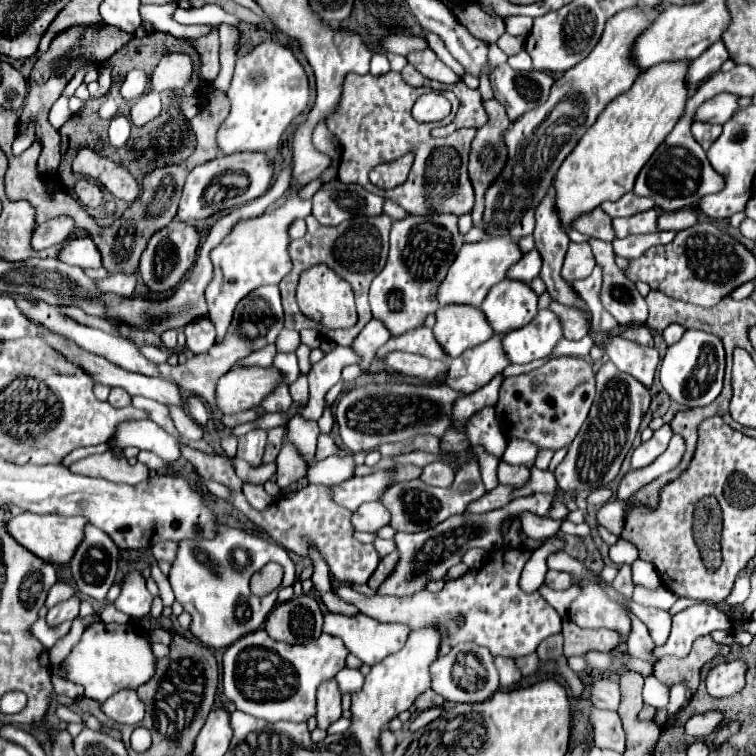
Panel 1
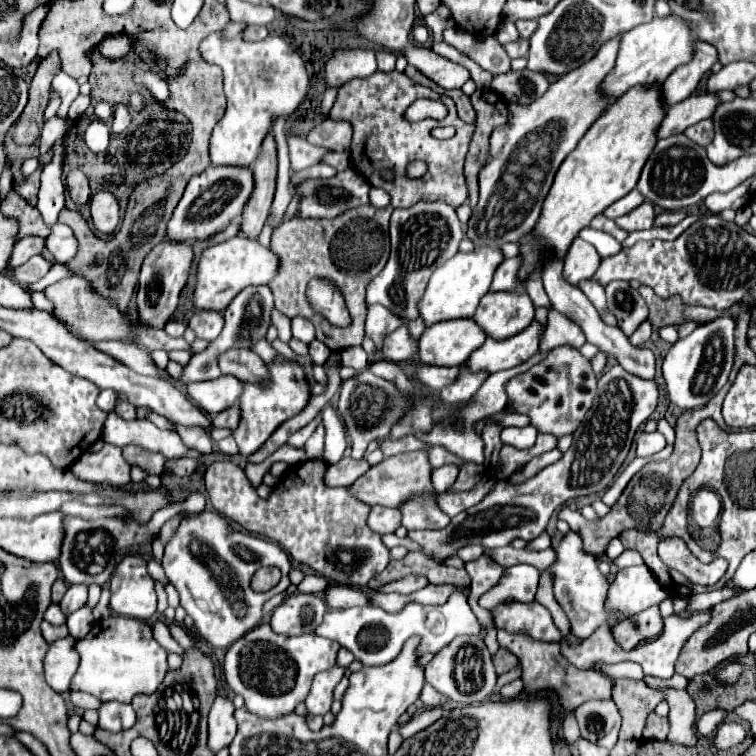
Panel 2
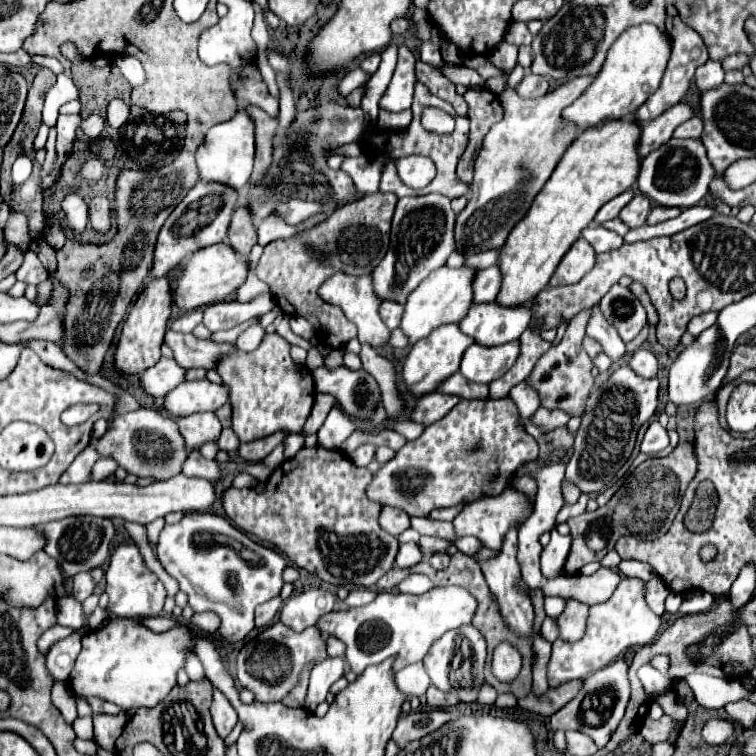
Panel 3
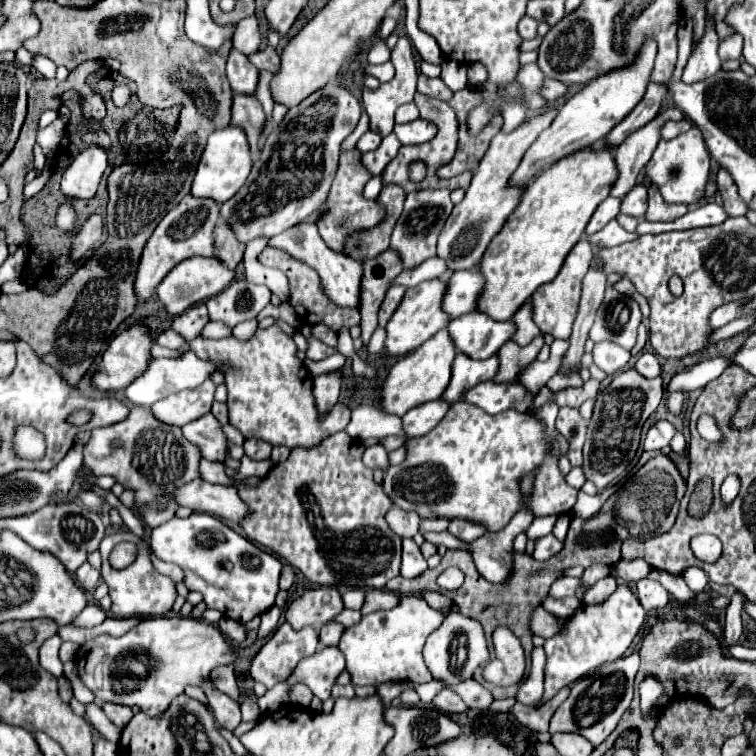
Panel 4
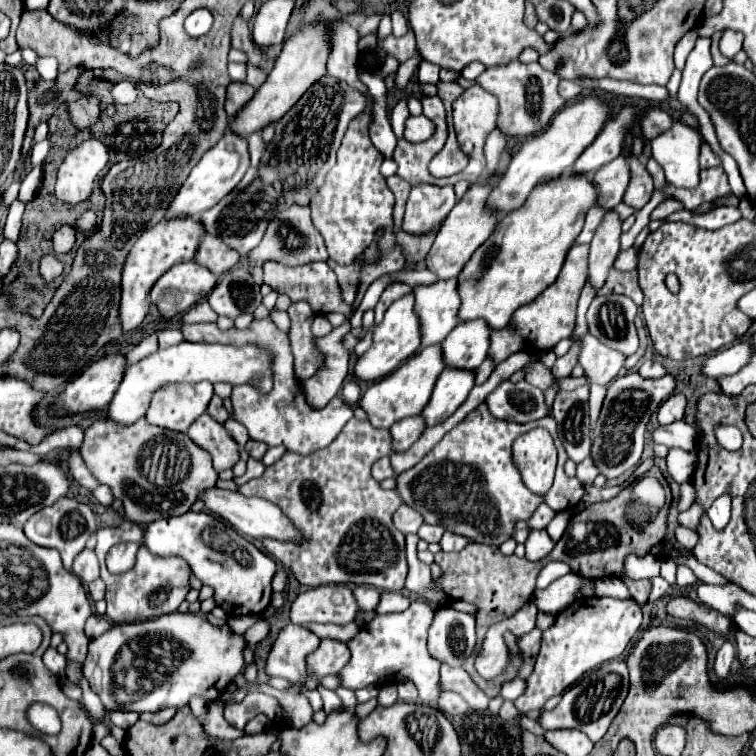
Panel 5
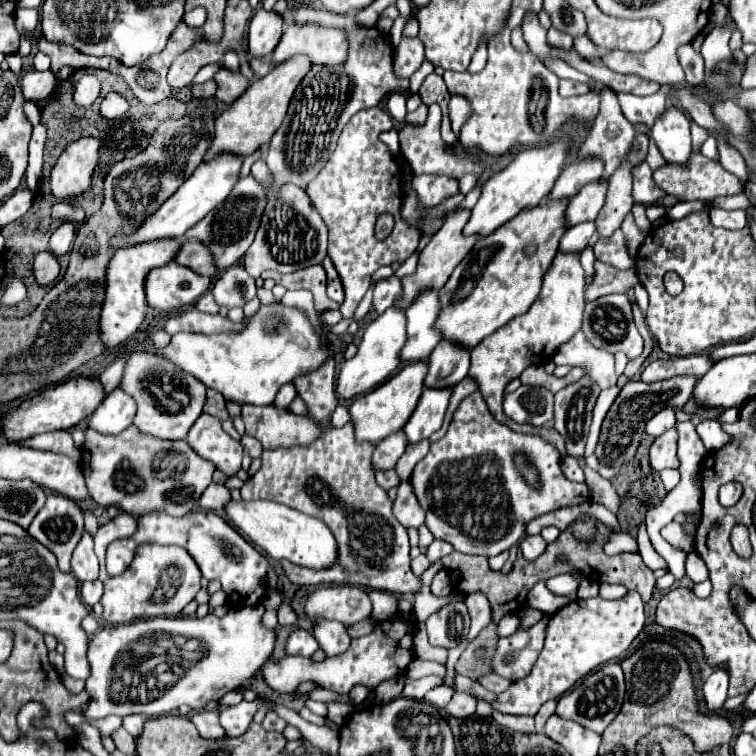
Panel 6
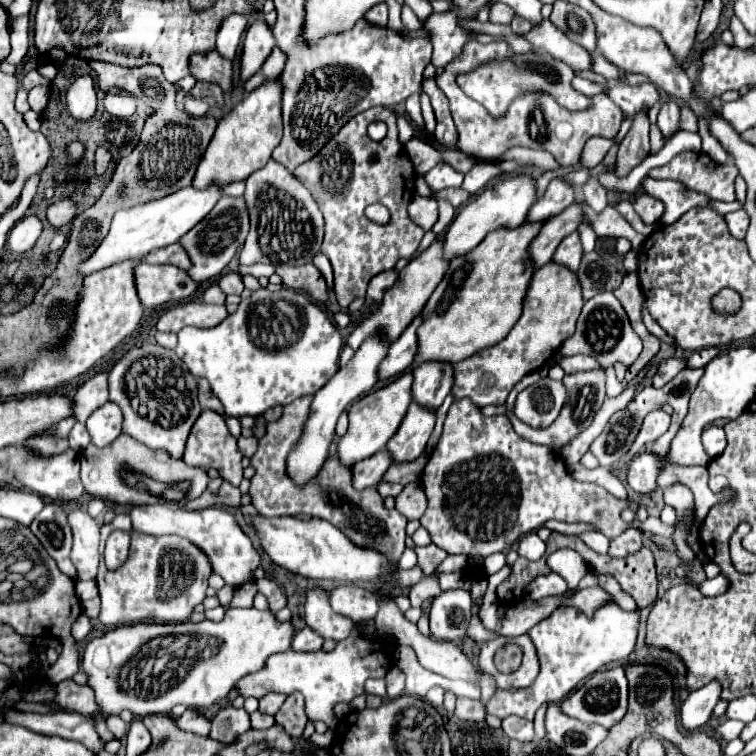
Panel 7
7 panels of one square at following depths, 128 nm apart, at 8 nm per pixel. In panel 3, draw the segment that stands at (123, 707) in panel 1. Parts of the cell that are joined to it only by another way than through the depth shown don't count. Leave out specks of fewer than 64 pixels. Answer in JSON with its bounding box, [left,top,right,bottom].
[94,712,128,752]

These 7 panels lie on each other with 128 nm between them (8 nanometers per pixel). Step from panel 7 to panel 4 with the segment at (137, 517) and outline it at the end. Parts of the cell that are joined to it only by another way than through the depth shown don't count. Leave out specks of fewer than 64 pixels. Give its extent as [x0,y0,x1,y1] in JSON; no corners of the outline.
[110,512,282,626]

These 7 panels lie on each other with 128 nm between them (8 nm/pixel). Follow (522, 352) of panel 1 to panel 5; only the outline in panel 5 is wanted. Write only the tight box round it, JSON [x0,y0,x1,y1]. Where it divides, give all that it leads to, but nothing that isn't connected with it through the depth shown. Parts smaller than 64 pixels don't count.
[422,368,474,426]

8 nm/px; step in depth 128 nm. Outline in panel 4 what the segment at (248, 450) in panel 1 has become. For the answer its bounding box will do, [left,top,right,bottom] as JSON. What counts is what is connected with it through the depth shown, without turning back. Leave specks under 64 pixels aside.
[190,324,350,446]

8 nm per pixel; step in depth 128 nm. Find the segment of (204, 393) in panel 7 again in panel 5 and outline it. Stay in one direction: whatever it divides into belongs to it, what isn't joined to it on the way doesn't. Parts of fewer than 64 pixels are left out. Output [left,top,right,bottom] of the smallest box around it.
[208,396,228,424]

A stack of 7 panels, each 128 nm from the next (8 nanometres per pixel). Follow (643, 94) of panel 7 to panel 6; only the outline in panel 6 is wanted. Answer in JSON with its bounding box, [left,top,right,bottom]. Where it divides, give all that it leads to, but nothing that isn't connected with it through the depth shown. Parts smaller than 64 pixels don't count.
[618,86,666,128]

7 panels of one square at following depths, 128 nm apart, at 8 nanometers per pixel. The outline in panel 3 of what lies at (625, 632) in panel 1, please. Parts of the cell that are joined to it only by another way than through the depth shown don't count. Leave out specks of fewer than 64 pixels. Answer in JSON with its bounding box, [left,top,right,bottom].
[540,528,590,642]

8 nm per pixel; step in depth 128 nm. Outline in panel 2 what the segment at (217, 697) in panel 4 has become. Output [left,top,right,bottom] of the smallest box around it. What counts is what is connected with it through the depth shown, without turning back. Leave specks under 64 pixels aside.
[152,620,236,754]

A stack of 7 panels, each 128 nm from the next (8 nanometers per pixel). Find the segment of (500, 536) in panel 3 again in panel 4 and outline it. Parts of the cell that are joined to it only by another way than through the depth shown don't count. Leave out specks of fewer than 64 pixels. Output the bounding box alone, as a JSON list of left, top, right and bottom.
[448,518,488,540]

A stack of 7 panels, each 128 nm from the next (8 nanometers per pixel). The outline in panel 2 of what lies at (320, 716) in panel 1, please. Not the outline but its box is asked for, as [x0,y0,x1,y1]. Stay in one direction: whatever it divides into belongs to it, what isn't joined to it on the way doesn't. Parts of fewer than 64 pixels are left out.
[306,666,344,716]

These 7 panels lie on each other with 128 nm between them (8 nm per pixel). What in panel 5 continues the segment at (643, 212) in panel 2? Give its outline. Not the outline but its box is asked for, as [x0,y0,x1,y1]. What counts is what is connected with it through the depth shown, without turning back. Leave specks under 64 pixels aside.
[624,160,654,210]

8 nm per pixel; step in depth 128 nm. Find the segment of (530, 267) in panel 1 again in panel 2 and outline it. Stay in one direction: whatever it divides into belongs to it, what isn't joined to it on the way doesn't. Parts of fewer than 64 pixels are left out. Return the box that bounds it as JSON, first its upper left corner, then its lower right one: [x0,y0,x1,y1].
[490,256,524,292]

